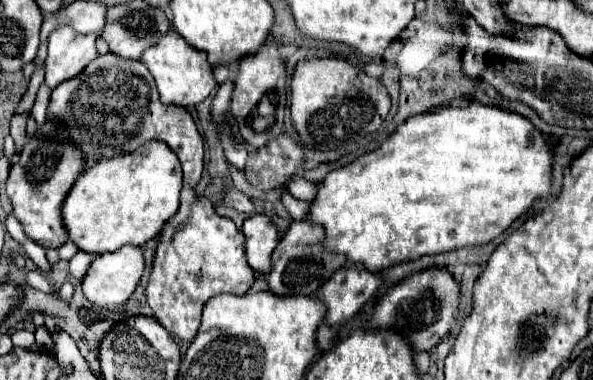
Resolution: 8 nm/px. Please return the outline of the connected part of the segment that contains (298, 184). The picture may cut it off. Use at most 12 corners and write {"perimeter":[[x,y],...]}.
{"perimeter":[[294,177],[288,191],[296,199],[310,201],[316,185],[304,177]]}

